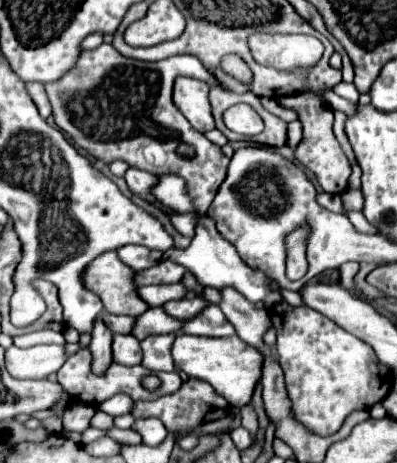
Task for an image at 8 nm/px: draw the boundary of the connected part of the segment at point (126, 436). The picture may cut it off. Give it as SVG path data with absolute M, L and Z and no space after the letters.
M110 428L106 430L106 436L124 442L124 444L140 444L138 442L138 434L134 434L134 430L120 430L120 428Z

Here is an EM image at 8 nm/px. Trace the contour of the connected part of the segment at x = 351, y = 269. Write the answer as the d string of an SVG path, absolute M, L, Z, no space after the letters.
M347 262L338 269L341 285L354 294L359 293L358 290L356 290L355 284L352 284L352 280L354 280L358 268L360 268L360 264L356 264L356 262Z

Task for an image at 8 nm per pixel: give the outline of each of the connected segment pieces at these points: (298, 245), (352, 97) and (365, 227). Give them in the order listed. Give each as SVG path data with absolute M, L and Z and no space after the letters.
M302 224L296 230L292 230L286 236L286 268L288 278L298 280L306 274L306 238L310 236L310 230Z
M338 82L338 84L336 84L332 90L334 90L338 96L346 98L348 102L358 102L360 92L356 90L356 86L354 86L354 84L348 84L348 82Z
M350 212L350 214L348 214L348 218L350 218L352 226L354 226L358 232L366 232L366 234L380 234L380 232L378 232L378 228L374 228L374 226L364 218L364 214L362 214L362 212Z

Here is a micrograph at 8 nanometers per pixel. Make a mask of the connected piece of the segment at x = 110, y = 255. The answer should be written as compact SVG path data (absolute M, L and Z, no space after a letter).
M104 252L92 260L82 276L86 290L100 296L104 310L110 314L138 316L148 306L136 294L134 270L122 264L116 252Z

